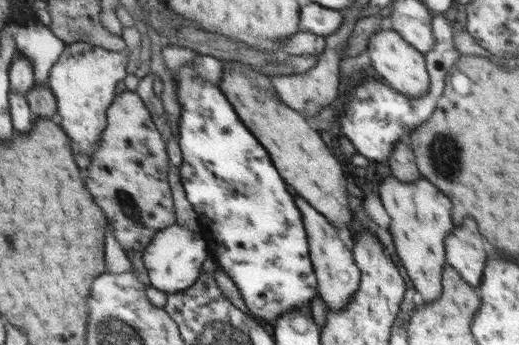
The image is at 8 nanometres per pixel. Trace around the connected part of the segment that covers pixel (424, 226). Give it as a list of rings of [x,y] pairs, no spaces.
[[[392,176],[380,182],[378,196],[390,218],[388,232],[392,234],[396,254],[408,278],[424,303],[436,301],[441,296],[441,270],[446,263],[444,240],[452,232],[448,198],[423,177],[414,182],[400,182]]]

